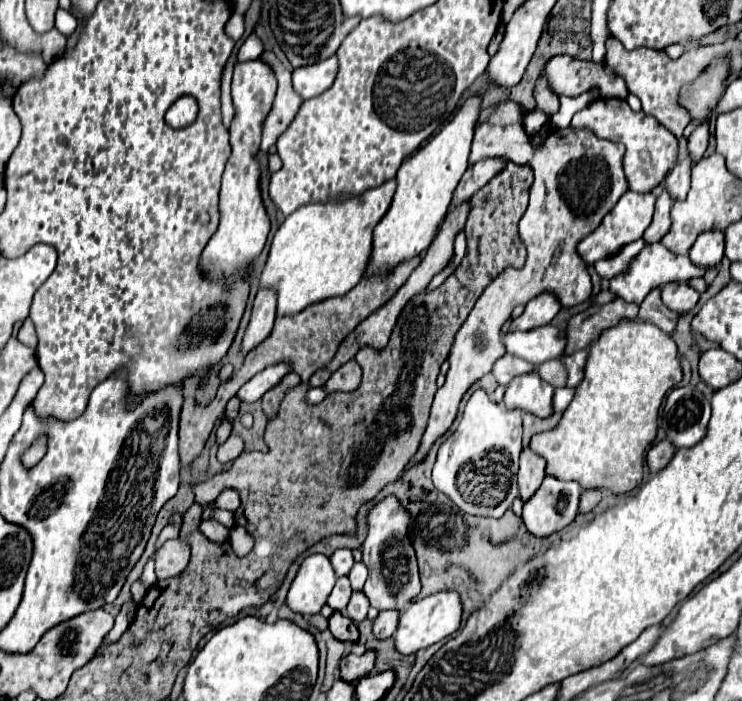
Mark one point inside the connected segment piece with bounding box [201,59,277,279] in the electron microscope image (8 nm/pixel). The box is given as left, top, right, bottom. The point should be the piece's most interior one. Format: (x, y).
(244, 225)

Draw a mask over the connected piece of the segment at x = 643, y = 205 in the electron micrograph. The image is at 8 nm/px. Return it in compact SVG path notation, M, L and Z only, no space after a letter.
M627 191L619 203L605 215L605 219L601 221L599 229L595 229L589 237L585 237L579 245L577 251L581 253L581 257L585 259L587 265L595 265L599 259L607 259L615 253L619 253L619 249L623 245L629 245L637 239L641 239L641 235L645 233L647 225L651 223L653 217L653 205L655 205L655 195L653 193L635 193L635 191Z

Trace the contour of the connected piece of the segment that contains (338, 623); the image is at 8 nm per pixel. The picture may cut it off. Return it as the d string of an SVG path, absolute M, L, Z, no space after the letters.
M333 613L333 617L329 619L329 631L337 641L351 641L355 643L359 639L359 631L357 625L351 623L349 617L345 617L343 613Z

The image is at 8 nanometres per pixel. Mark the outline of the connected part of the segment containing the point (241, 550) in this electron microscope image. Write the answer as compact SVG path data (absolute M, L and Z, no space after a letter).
M237 525L237 527L231 529L229 543L231 543L233 551L235 551L239 557L243 557L243 555L247 555L247 553L251 551L251 547L253 547L253 537L251 537L243 527Z

